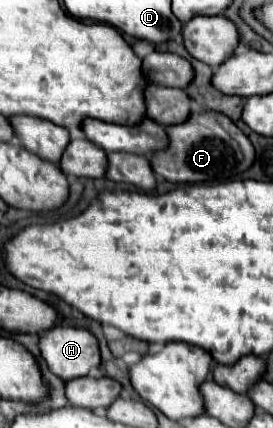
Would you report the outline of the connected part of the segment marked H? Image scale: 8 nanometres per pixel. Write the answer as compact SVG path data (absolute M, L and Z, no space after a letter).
M55 326L41 334L39 348L49 370L61 380L89 376L101 366L99 340L85 328Z

